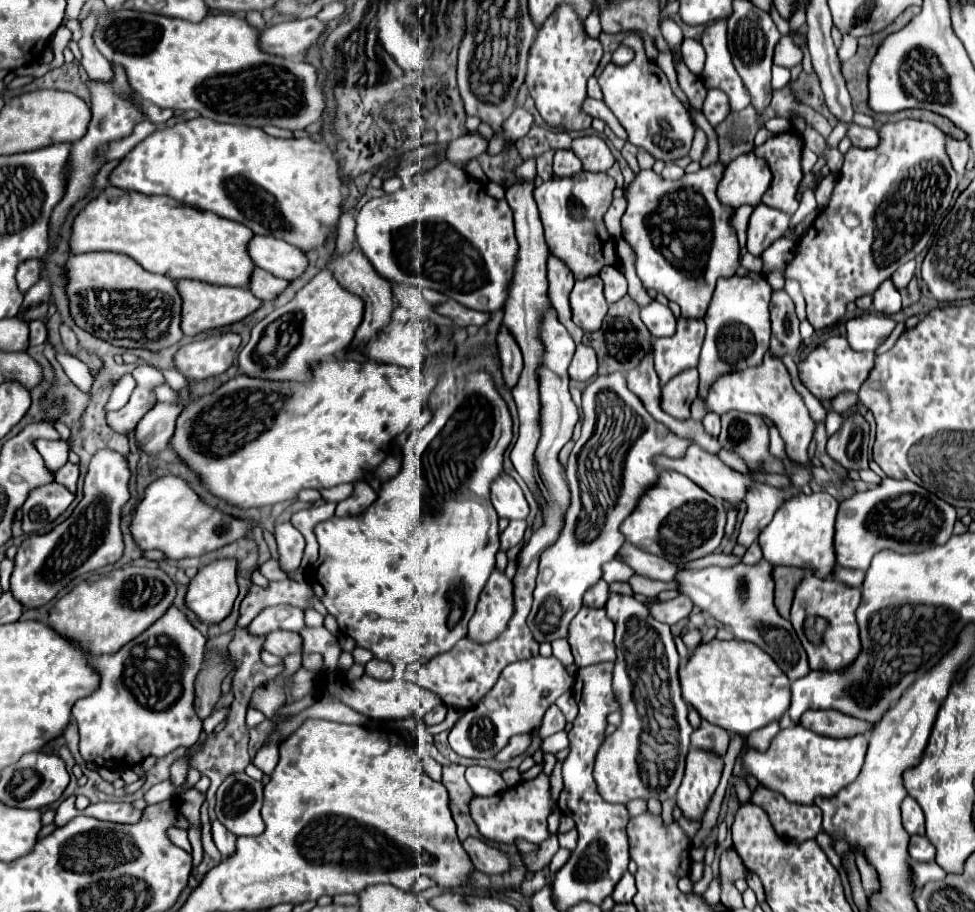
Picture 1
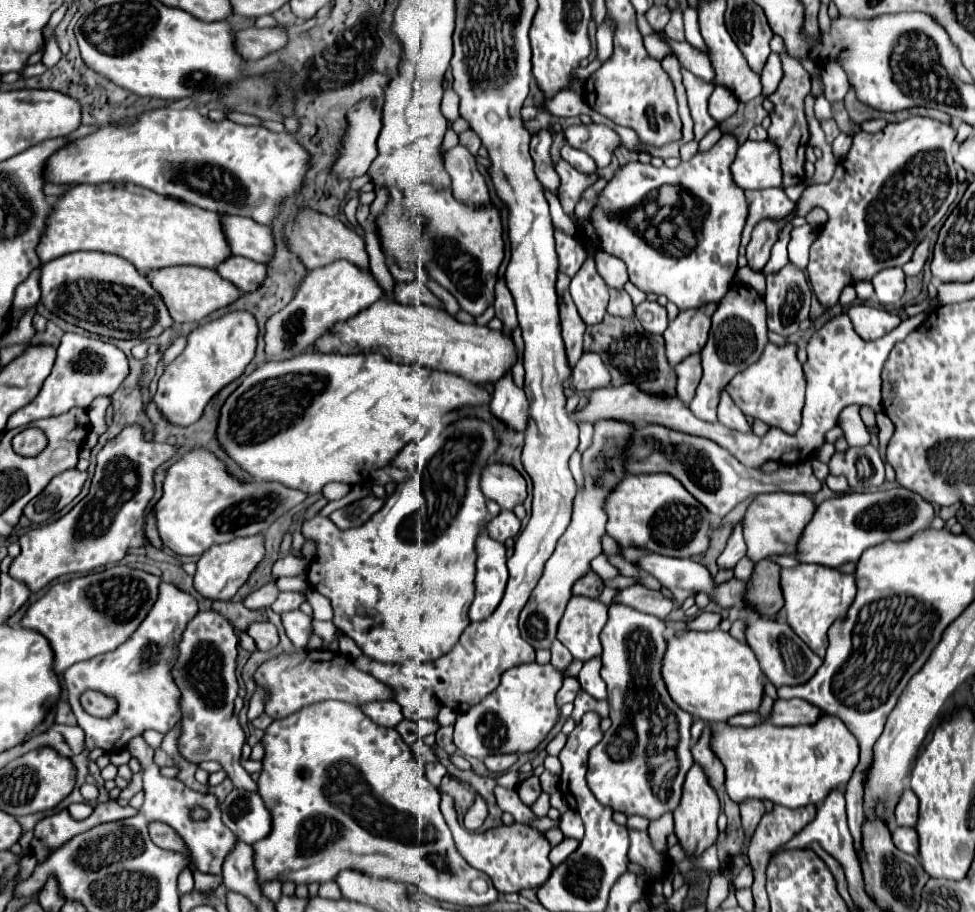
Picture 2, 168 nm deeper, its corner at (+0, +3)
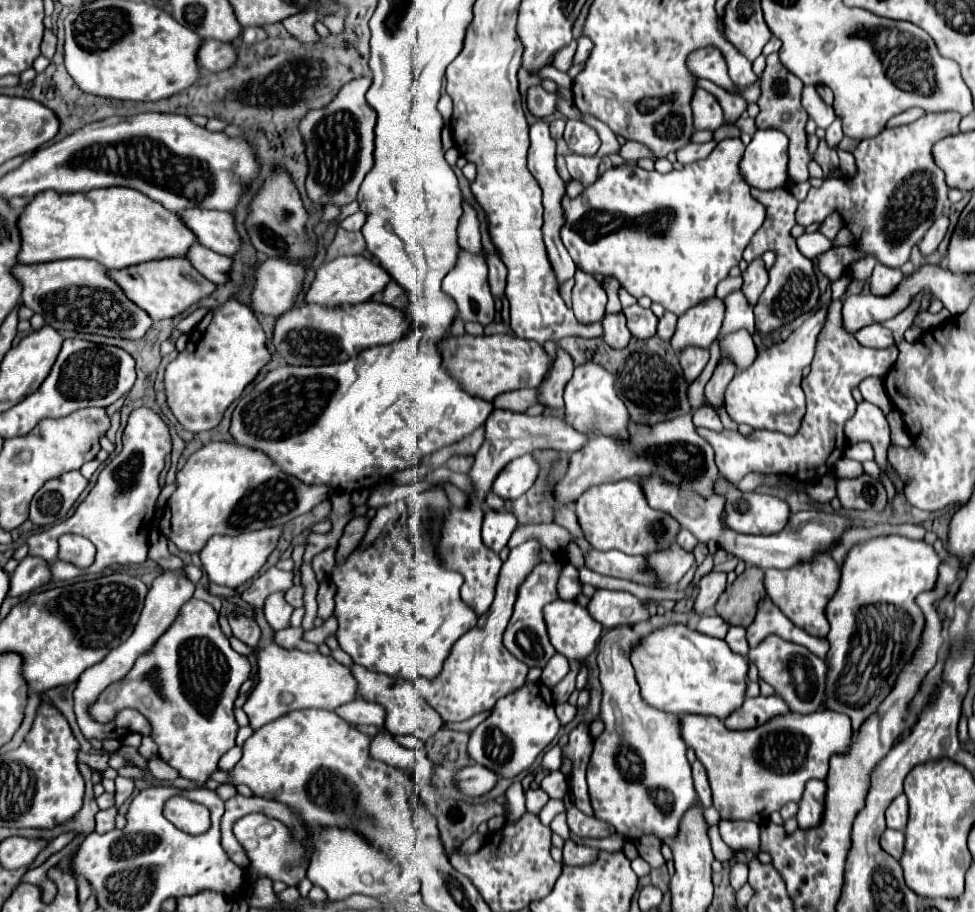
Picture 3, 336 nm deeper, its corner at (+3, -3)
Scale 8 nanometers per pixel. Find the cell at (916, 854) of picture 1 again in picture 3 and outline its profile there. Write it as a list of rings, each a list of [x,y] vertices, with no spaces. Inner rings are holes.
[[[886,829],[882,833],[880,845],[886,853],[890,853],[894,859],[900,859],[904,853],[904,833],[902,831],[894,831],[894,829]]]

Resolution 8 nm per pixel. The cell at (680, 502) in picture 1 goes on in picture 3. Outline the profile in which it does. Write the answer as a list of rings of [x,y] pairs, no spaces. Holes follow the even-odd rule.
[[[616,481],[590,487],[576,501],[576,515],[584,529],[586,539],[598,551],[618,549],[628,555],[650,555],[666,551],[680,533],[680,523],[658,509],[652,509],[646,501],[640,481]]]

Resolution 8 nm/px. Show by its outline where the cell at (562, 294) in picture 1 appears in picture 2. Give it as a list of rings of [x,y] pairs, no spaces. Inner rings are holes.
[[[567,281],[559,287],[559,309],[561,309],[561,335],[565,343],[565,353],[567,353],[567,365],[573,369],[579,357],[583,355],[583,333],[585,333],[585,323],[577,313],[577,307],[567,291]]]

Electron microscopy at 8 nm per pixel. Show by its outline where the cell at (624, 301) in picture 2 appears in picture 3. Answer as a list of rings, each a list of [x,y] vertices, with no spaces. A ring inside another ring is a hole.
[[[606,313],[604,319],[602,319],[602,327],[604,327],[604,341],[612,347],[626,347],[628,339],[632,337],[628,333],[628,327],[626,327],[626,319],[624,319],[624,313]]]

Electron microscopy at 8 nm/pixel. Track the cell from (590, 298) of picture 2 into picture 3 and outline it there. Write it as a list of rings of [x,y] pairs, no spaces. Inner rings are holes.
[[[576,269],[574,275],[574,289],[572,289],[572,311],[576,319],[584,325],[598,323],[606,311],[606,293],[602,285],[582,269]]]

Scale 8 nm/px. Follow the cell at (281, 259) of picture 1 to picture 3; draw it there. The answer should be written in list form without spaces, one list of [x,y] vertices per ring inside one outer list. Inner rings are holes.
[[[192,209],[184,211],[182,219],[192,227],[192,231],[196,231],[200,245],[226,257],[234,257],[242,249],[242,237],[238,235],[232,213]]]

